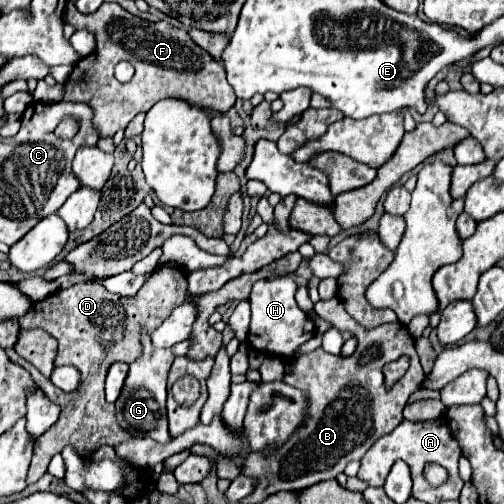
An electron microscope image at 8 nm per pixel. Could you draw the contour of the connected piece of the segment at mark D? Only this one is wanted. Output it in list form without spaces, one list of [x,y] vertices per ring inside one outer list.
[[[160,267],[132,297],[110,293],[100,283],[76,283],[68,289],[56,291],[44,301],[38,301],[32,311],[20,319],[22,329],[44,329],[58,341],[56,365],[72,365],[80,371],[80,385],[76,391],[60,391],[48,397],[50,401],[60,405],[60,419],[36,439],[32,463],[26,477],[28,485],[36,483],[46,473],[52,455],[60,453],[64,445],[74,445],[78,453],[82,453],[98,445],[118,447],[120,443],[130,439],[128,433],[122,435],[122,429],[116,421],[116,405],[106,403],[104,397],[104,379],[108,367],[116,361],[136,361],[142,355],[142,333],[152,335],[152,331],[162,325],[172,309],[182,305],[186,297],[186,271],[182,267]]]

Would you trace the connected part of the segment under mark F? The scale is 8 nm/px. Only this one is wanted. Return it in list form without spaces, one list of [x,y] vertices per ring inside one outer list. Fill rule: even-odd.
[[[108,1],[88,15],[68,5],[64,21],[76,29],[90,31],[96,39],[96,49],[74,65],[70,79],[64,83],[63,100],[90,105],[100,137],[112,137],[116,131],[126,129],[136,113],[146,113],[160,99],[182,99],[218,113],[226,113],[236,101],[234,89],[226,81],[224,65],[208,57],[184,29],[172,27],[166,21],[144,21],[118,3]],[[122,59],[132,61],[136,67],[136,77],[128,85],[120,85],[114,77],[114,67]]]

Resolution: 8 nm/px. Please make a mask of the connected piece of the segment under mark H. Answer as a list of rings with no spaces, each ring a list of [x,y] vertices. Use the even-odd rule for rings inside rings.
[[[274,277],[274,279],[262,279],[254,283],[250,293],[252,303],[252,323],[250,323],[250,335],[248,341],[252,349],[266,351],[276,357],[292,357],[294,351],[314,337],[314,323],[308,319],[308,315],[298,307],[294,295],[298,285],[292,277]]]

